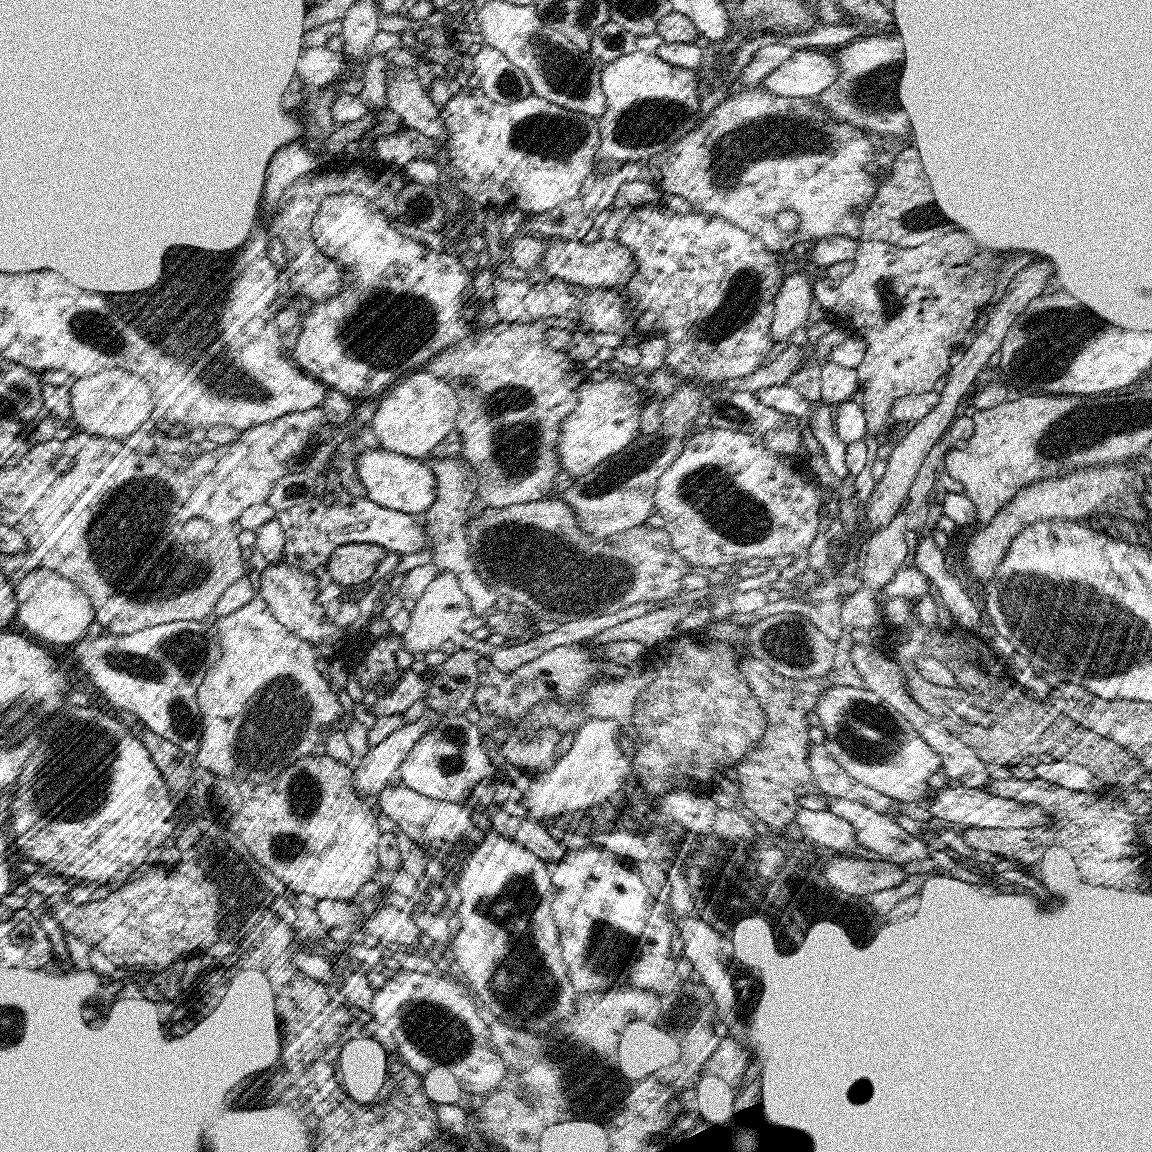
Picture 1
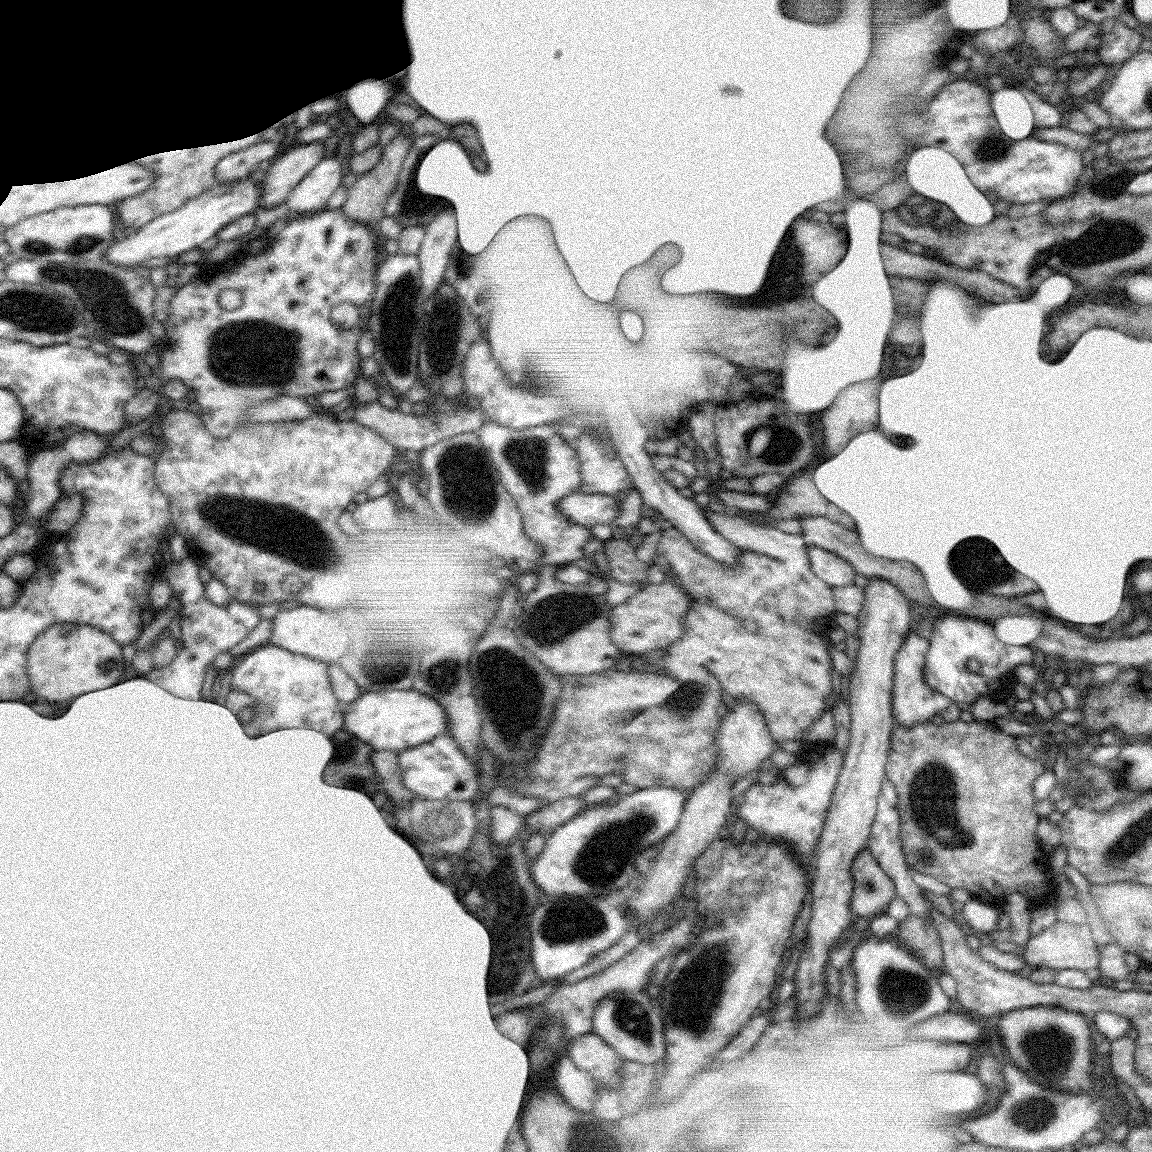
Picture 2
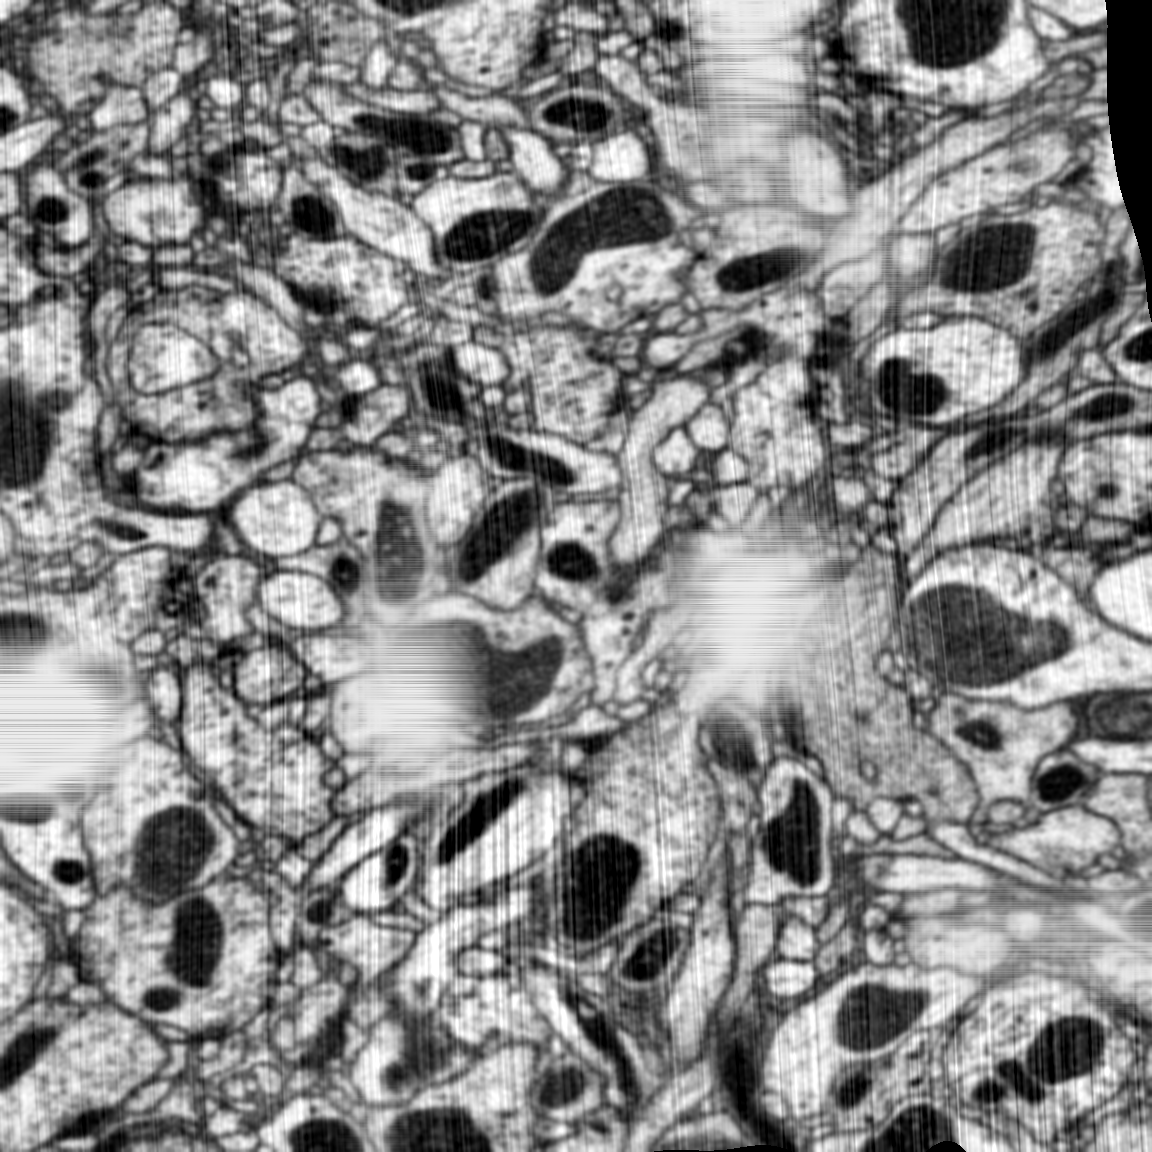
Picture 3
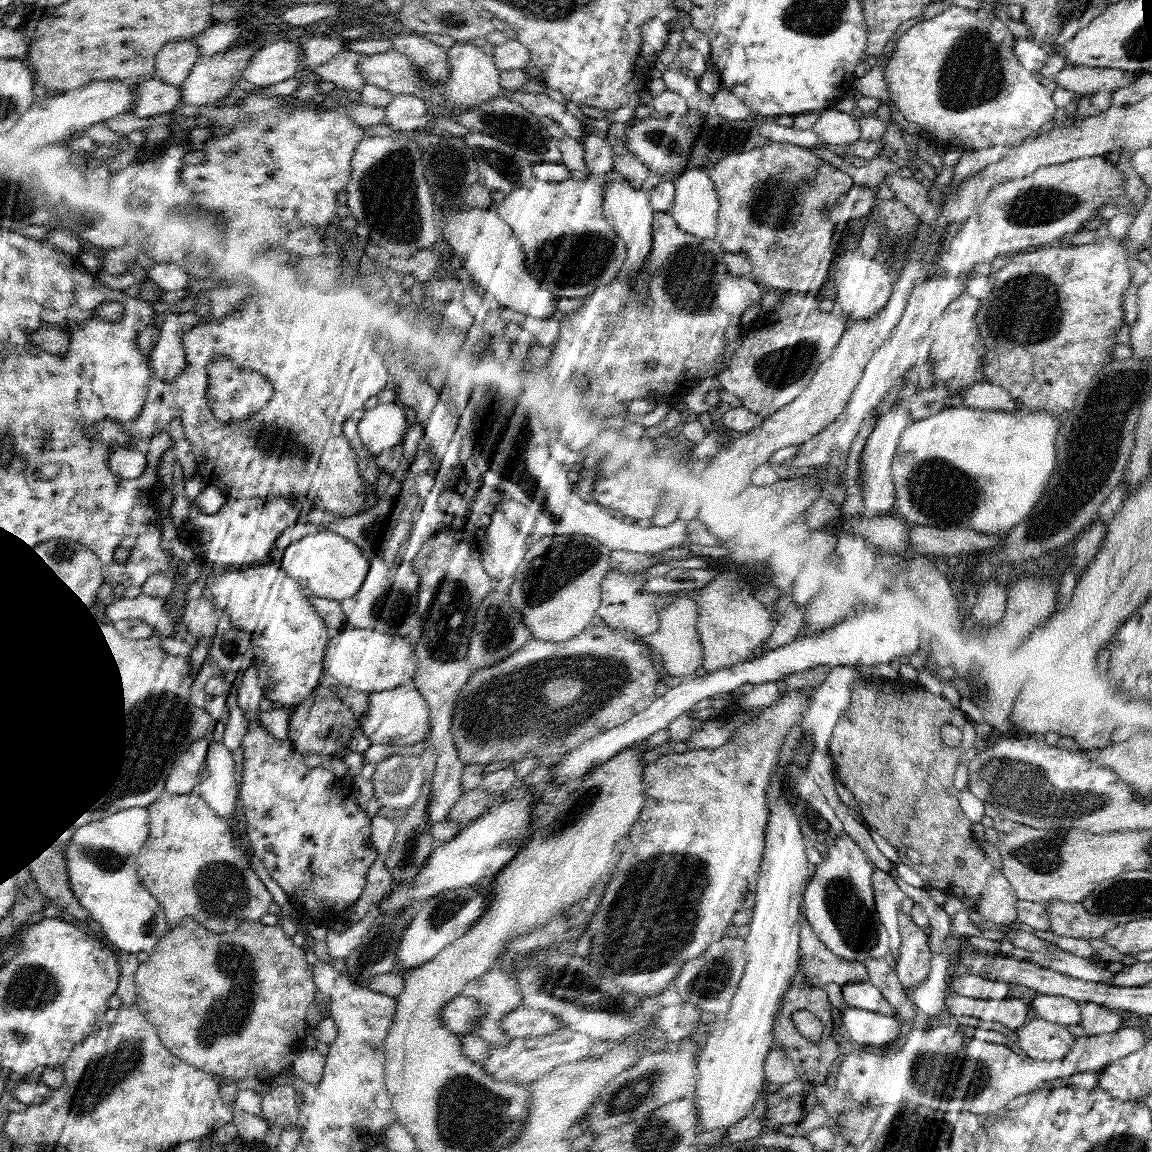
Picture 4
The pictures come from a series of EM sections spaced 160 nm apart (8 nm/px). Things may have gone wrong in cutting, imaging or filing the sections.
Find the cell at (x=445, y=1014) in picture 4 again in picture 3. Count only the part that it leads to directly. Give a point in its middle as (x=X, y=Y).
(x=374, y=950)

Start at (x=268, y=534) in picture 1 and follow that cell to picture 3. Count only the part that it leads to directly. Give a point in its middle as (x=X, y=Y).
(x=164, y=690)

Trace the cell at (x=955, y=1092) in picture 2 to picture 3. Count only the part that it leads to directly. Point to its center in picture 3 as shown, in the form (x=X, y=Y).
(x=782, y=978)

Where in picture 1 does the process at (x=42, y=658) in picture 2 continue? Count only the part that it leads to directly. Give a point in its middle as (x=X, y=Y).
(x=116, y=404)

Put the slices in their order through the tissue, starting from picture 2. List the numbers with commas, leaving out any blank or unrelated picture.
2, 4, 3, 1

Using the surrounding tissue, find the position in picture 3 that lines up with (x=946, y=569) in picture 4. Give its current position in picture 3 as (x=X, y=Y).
(x=898, y=447)

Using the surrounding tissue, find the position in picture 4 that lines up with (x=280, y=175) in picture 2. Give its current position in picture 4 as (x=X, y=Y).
(x=231, y=51)

